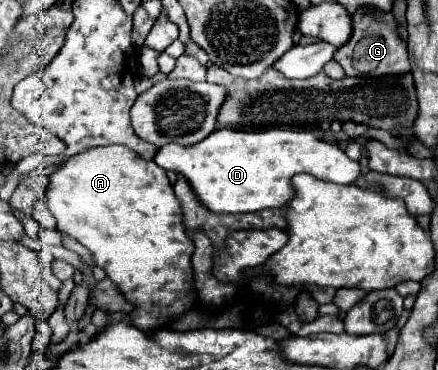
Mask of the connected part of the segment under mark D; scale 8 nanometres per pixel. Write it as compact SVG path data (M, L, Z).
M228 127L216 129L206 139L190 147L168 143L158 149L152 161L160 165L162 169L182 175L192 187L192 191L196 193L198 201L212 213L252 213L260 209L284 207L292 199L294 191L290 185L290 179L296 173L308 173L320 181L342 183L342 185L356 181L356 177L360 175L360 165L348 159L344 149L340 149L336 143L326 143L308 131L292 131L292 129L280 127L271 127L261 131L236 131Z

